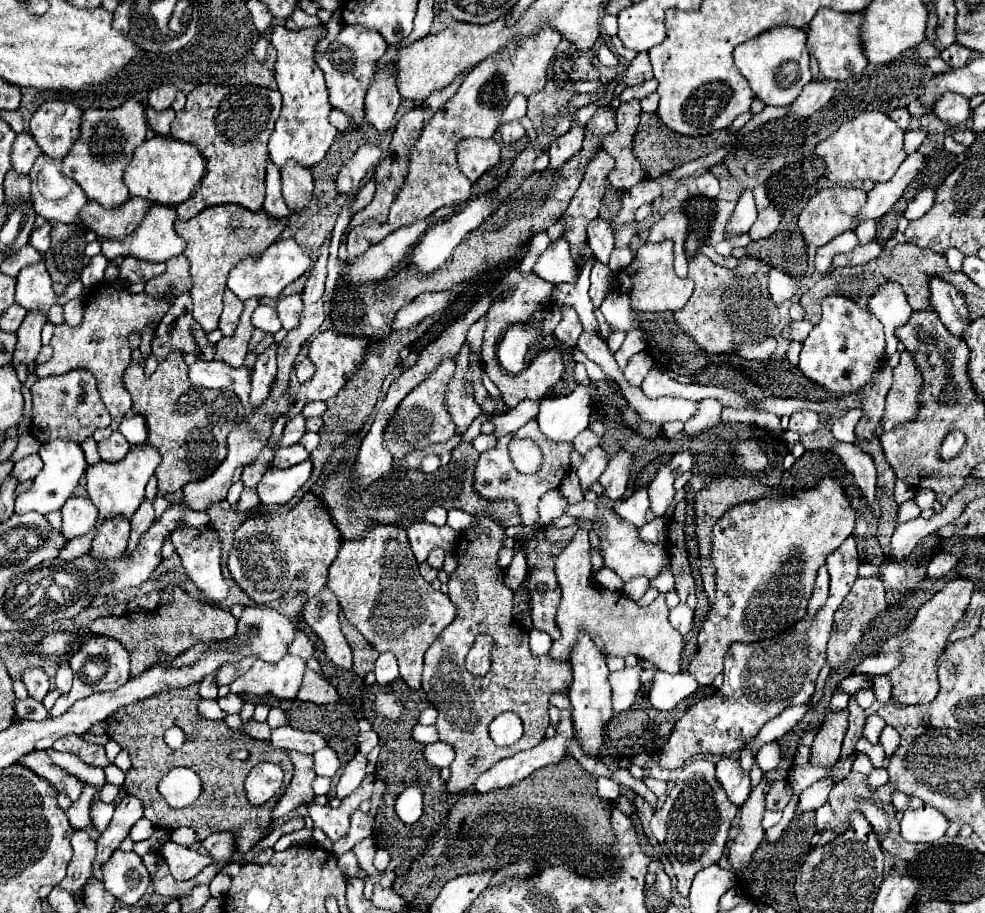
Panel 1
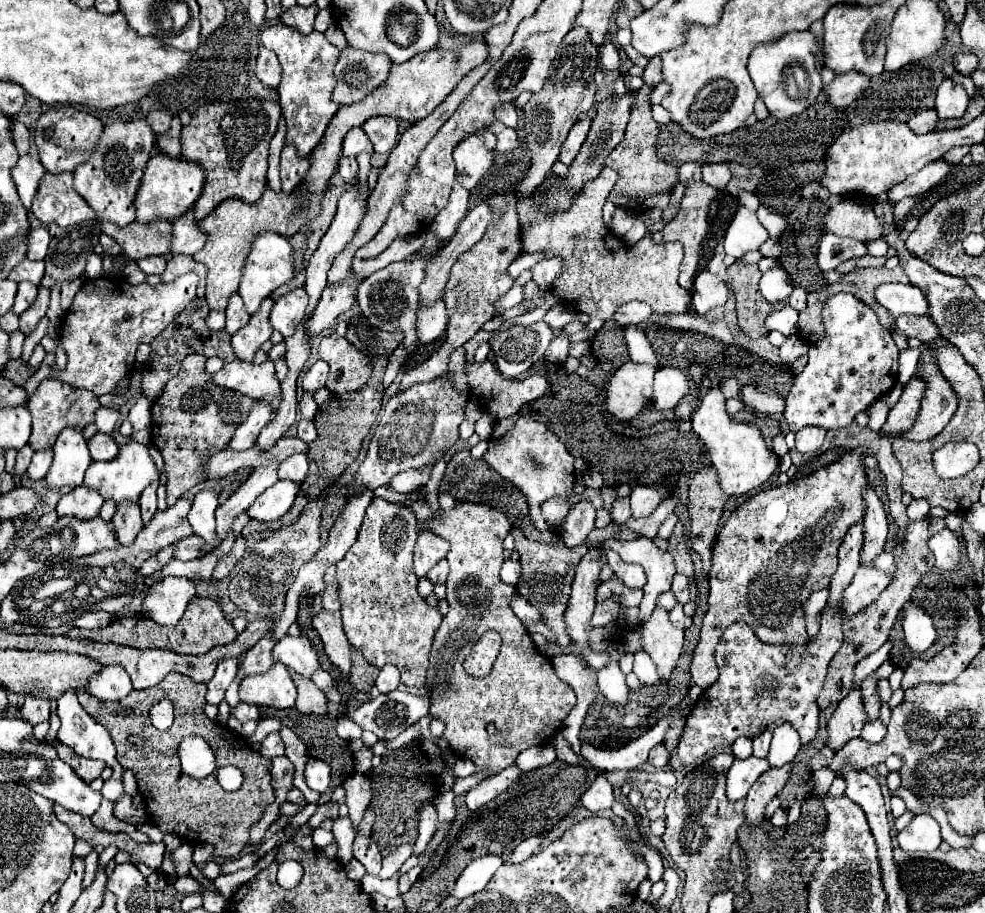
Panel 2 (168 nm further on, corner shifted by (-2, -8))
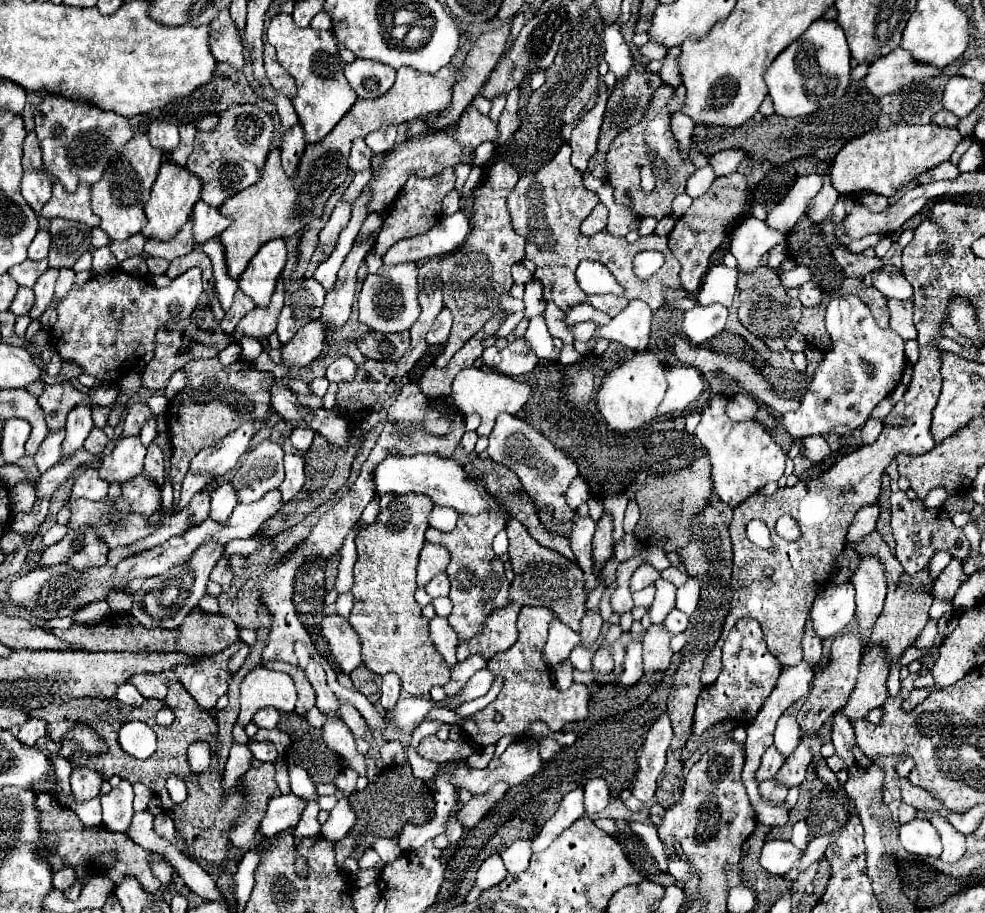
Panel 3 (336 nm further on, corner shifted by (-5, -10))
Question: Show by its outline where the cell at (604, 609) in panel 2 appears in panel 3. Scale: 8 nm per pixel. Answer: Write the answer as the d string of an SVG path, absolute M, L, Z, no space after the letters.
M554 619L550 623L550 635L542 649L542 661L548 667L556 667L558 663L566 661L570 657L570 651L578 645L578 633L572 631L562 621Z

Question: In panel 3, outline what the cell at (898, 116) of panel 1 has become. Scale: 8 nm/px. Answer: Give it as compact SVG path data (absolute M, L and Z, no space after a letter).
M942 109L942 111L938 111L934 117L932 117L932 123L936 123L936 125L958 125L958 117L954 115L954 113L950 113L950 111L946 111L946 109Z

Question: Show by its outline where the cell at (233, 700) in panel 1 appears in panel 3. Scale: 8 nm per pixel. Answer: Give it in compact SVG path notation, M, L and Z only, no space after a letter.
M262 709L254 715L252 719L258 727L266 727L266 729L274 729L278 727L278 721L280 721L280 711L278 709Z

